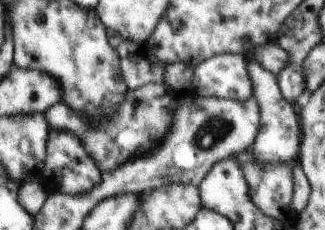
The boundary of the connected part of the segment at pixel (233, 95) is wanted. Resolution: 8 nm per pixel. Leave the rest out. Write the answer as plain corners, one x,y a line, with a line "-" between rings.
222,54
196,66
190,92
200,96
246,102
254,97
245,55

